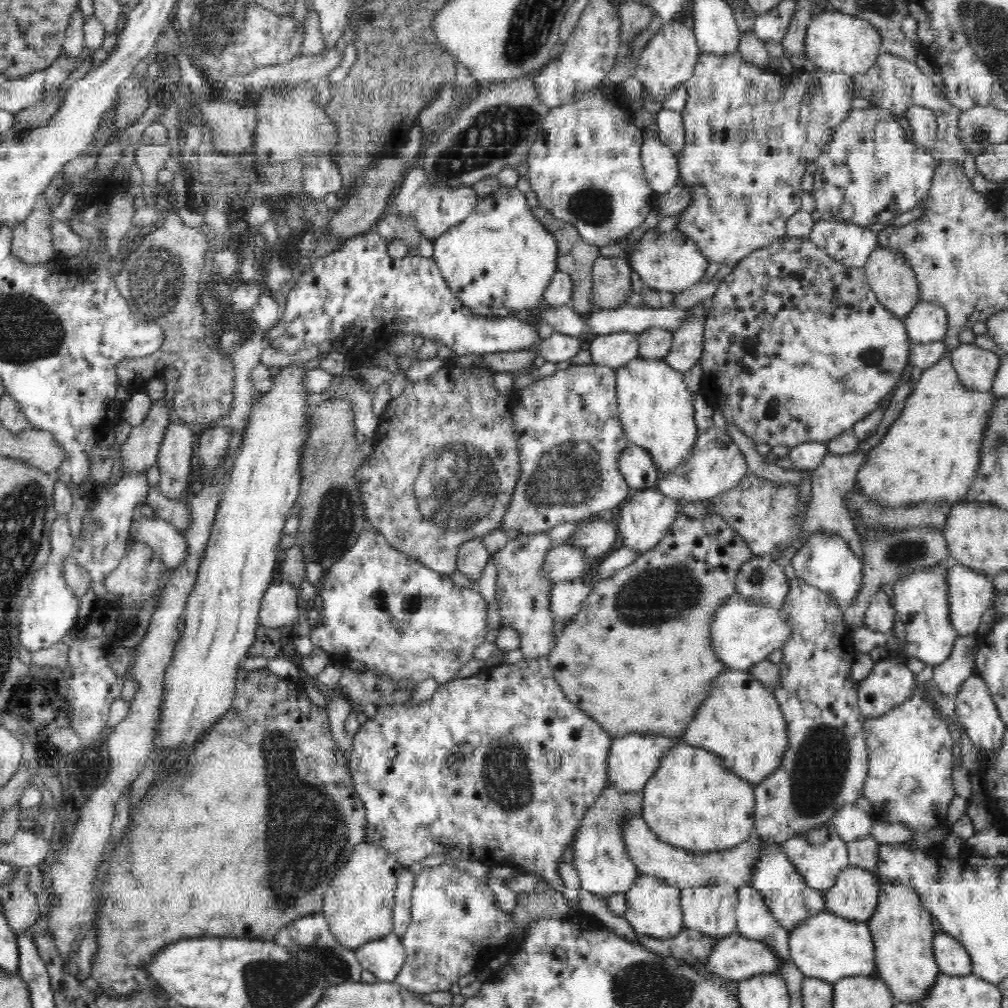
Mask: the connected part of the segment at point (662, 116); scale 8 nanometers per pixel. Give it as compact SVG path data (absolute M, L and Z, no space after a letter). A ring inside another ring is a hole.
M663 108L657 112L656 122L659 138L662 139L662 142L673 151L676 158L682 156L686 132L681 112Z

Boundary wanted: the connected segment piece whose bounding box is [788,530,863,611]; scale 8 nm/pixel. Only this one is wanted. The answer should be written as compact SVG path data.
M822 530L812 533L807 543L804 543L788 561L794 567L798 579L826 594L831 594L842 611L855 601L859 590L863 588L861 558L852 552L848 543L839 534Z

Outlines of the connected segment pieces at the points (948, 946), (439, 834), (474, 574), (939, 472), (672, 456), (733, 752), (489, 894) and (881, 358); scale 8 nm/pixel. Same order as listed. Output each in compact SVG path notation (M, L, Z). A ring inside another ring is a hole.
M939 926L933 938L935 961L945 975L964 976L971 973L971 955L960 941Z
M548 656L532 660L522 659L520 662L515 662L514 664L497 664L486 668L482 672L476 673L470 678L462 678L450 683L445 683L444 685L439 686L434 693L434 696L430 698L430 702L426 701L420 706L412 706L412 708L410 708L410 706L404 704L404 706L394 706L394 708L380 708L378 714L376 714L376 718L370 720L370 722L366 721L366 724L363 724L362 728L359 728L358 732L355 734L355 737L352 740L352 755L349 757L350 762L348 764L349 770L351 771L351 777L353 778L353 783L355 784L354 791L361 799L361 802L365 807L365 817L368 819L367 837L365 838L365 841L370 844L384 847L398 862L400 862L402 866L404 866L404 868L407 868L414 862L423 860L429 854L435 854L440 857L442 856L443 858L448 858L451 861L455 859L458 861L478 860L478 862L482 862L482 864L486 864L486 866L489 867L508 866L508 868L518 870L521 874L540 876L540 878L543 878L549 883L549 886L551 886L552 889L556 888L556 890L560 890L560 888L562 888L562 890L564 890L562 879L560 879L560 874L558 873L558 864L560 864L562 854L564 854L564 849L568 844L570 844L570 842L572 842L572 840L574 840L576 832L578 831L578 828L580 828L582 818L584 818L584 812L588 810L594 802L596 802L597 796L600 795L602 790L604 790L604 786L608 782L608 756L610 756L611 753L611 744L613 740L613 736L608 734L608 731L604 730L603 727L591 717L591 715L580 710L574 702L571 702L570 699L567 698L567 695L564 694L563 688L560 687L560 684L556 683L554 670L551 669L550 662L548 662Z
M472 539L459 546L457 566L464 576L478 583L491 551L487 549L482 539Z
M946 353L936 364L923 369L920 379L906 399L900 418L888 428L882 440L867 452L864 464L855 478L867 498L878 500L883 506L912 506L918 502L956 503L965 500L969 486L974 482L980 464L983 434L992 418L996 396L993 391L968 390L960 382Z
M639 356L628 362L627 365L615 369L615 373L618 419L620 419L629 442L646 449L652 455L652 462L656 465L658 476L667 476L668 472L672 472L686 461L698 438L694 423L695 410L691 399L693 394L686 388L682 373L670 368L664 359L649 361Z
M726 669L715 682L712 694L698 708L700 714L680 736L682 742L715 753L724 767L745 781L762 782L782 765L788 748L787 722L779 702L744 669Z
M443 862L438 866L422 868L416 875L411 900L411 921L404 936L401 938L405 948L406 960L396 976L396 982L408 990L428 994L440 990L450 990L454 984L466 974L476 969L480 960L489 954L486 948L500 947L506 944L516 928L512 915L506 913L498 905L494 892L484 881L460 871L452 863Z
M784 236L737 261L735 268L722 279L716 292L710 297L706 311L704 346L700 359L704 373L704 380L702 380L704 396L710 398L712 405L719 407L727 424L732 426L735 424L738 430L749 436L756 444L770 444L771 447L784 444L784 446L793 447L812 441L826 443L845 430L852 429L855 422L866 418L868 414L884 405L897 384L908 374L908 359L913 343L907 335L904 321L896 318L891 310L879 303L862 267L848 267L834 260L824 249L807 237Z

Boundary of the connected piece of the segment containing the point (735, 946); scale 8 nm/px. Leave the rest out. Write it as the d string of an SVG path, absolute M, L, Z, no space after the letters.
M738 932L721 937L705 961L715 974L740 981L766 973L781 976L783 966L783 959L774 947Z

